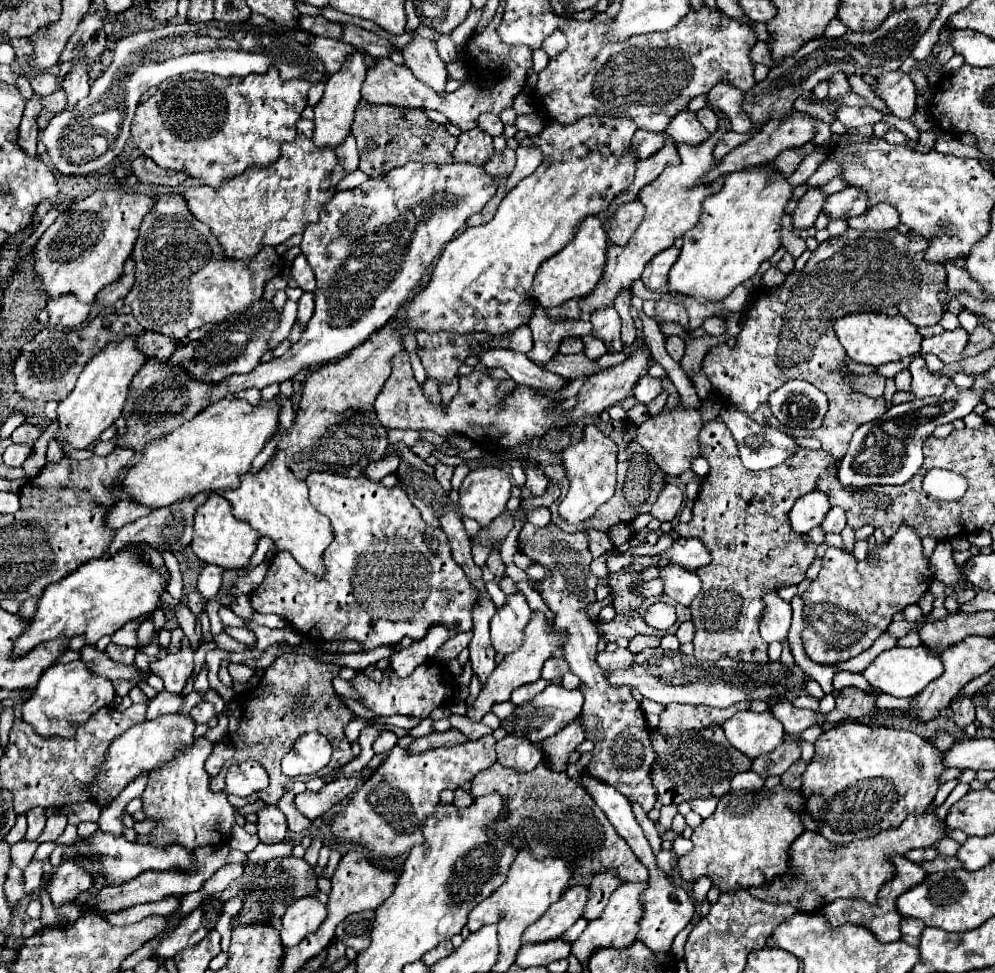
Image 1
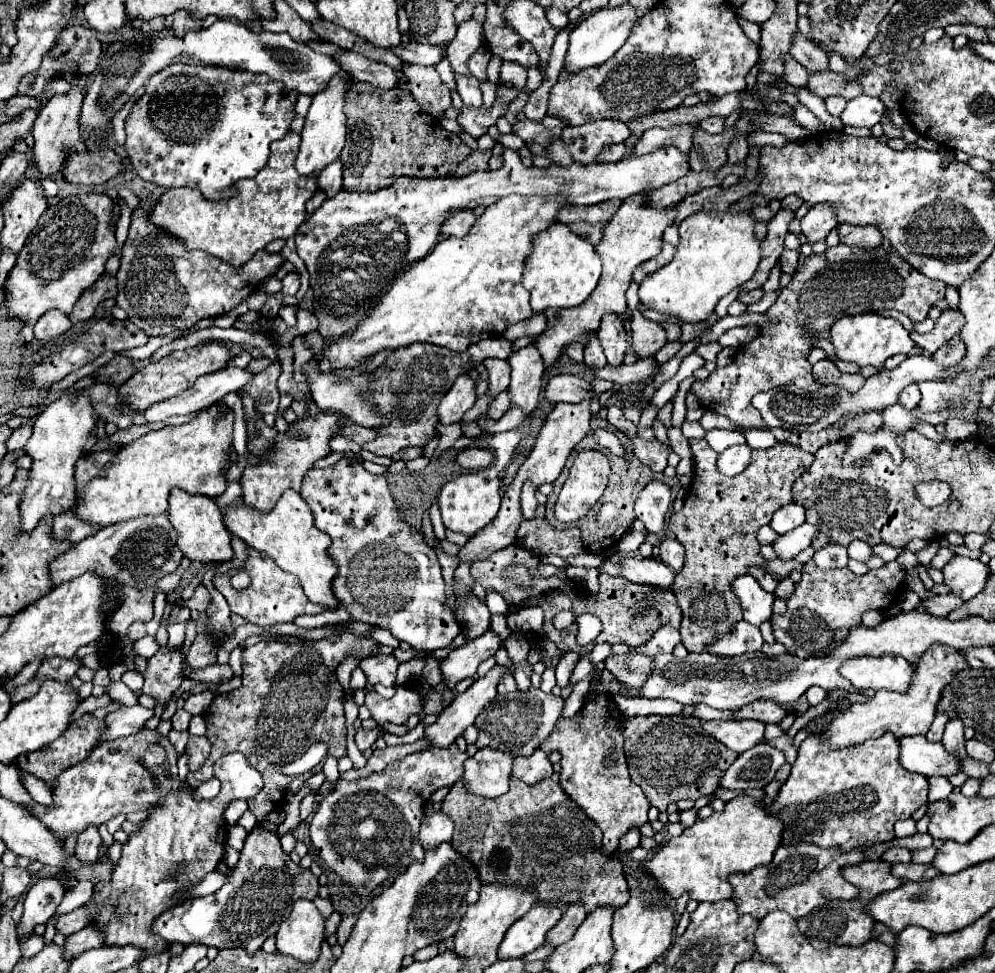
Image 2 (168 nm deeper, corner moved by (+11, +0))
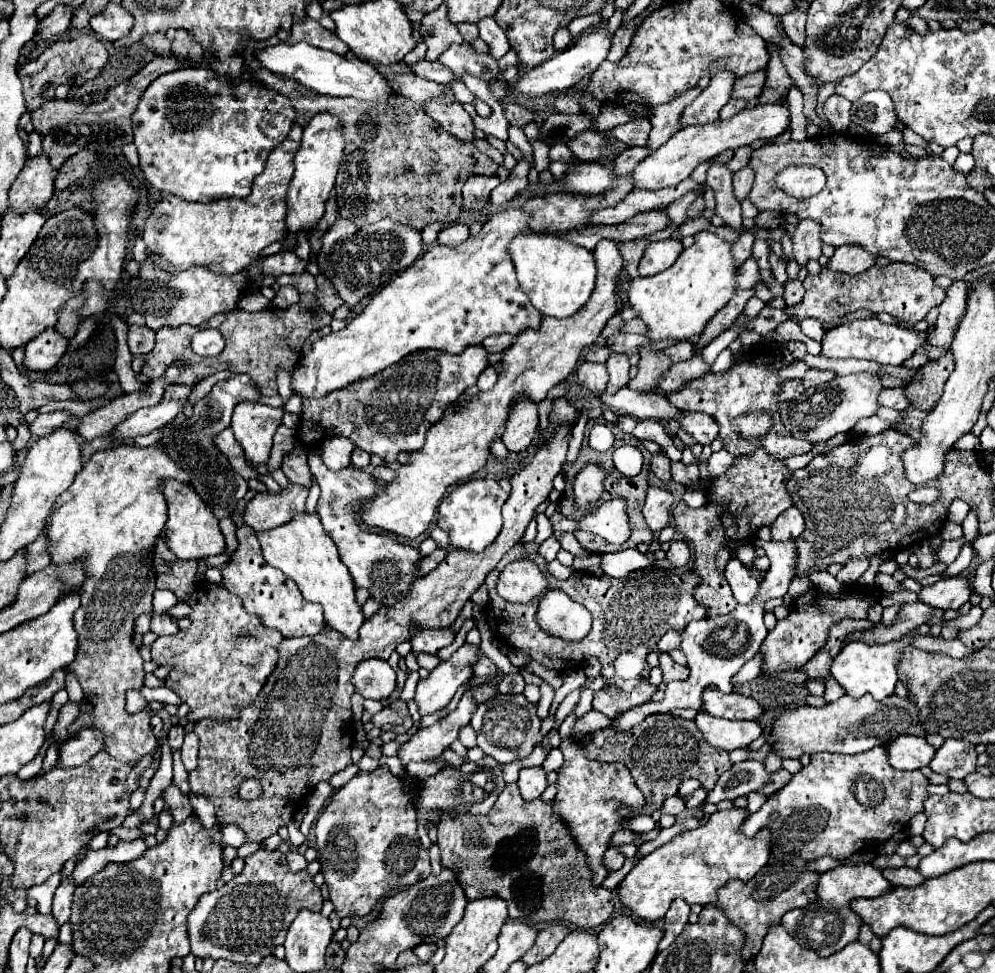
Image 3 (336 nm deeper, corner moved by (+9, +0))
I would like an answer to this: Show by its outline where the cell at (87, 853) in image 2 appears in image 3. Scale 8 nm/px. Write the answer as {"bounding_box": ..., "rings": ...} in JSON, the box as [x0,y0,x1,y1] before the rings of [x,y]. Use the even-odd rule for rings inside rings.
{"bounding_box":[52,876,76,924],"rings":[[[66,876],[62,880],[62,884],[58,886],[56,894],[54,894],[54,906],[52,906],[52,912],[54,916],[58,918],[58,924],[64,924],[68,918],[70,918],[70,912],[72,912],[72,896],[74,896],[74,890],[76,890],[76,882],[70,876]]]}

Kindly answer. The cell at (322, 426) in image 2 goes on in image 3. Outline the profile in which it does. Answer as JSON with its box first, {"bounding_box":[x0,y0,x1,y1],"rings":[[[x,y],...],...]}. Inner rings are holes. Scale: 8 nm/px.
{"bounding_box":[244,484,308,530],"rings":[[[288,484],[278,494],[274,492],[256,492],[256,496],[248,502],[244,522],[250,524],[250,528],[258,530],[270,530],[280,524],[286,524],[294,512],[304,510],[308,496],[308,488],[300,484]]]}

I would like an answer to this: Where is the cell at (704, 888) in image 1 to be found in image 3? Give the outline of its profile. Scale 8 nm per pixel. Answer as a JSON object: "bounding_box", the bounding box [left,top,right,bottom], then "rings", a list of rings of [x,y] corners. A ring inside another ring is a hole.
{"bounding_box":[658,898,690,950],"rings":[[[676,898],[664,916],[664,936],[658,946],[660,950],[668,948],[676,940],[676,936],[679,936],[688,922],[688,914],[690,914],[690,904],[686,904],[684,898]]]}

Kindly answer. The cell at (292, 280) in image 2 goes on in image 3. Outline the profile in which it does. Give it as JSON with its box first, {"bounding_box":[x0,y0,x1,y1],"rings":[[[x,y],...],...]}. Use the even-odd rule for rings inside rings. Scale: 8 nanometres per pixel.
{"bounding_box":[272,286,298,308],"rings":[[[280,286],[280,290],[278,290],[278,294],[276,294],[276,298],[272,300],[274,302],[274,306],[276,308],[288,308],[288,306],[292,306],[292,304],[296,304],[298,302],[298,290],[294,288],[294,286]]]}

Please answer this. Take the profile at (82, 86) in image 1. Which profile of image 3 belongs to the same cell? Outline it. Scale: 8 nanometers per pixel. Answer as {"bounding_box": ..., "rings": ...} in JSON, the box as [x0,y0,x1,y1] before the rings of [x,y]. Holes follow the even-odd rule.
{"bounding_box":[10,152,56,208],"rings":[[[42,152],[26,162],[26,168],[20,172],[14,188],[10,188],[10,208],[44,208],[54,194],[56,170],[50,164],[50,158]]]}

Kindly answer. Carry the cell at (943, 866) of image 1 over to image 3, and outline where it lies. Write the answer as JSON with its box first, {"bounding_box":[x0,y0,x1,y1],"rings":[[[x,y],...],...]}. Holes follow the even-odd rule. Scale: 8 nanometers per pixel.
{"bounding_box":[884,866,926,886],"rings":[[[908,866],[888,868],[888,870],[884,870],[884,876],[894,886],[918,886],[918,884],[922,884],[926,880],[916,868],[908,868]]]}

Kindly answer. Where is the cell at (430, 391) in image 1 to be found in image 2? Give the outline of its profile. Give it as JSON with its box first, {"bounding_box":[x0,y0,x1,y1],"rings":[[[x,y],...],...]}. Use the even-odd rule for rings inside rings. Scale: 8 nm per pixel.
{"bounding_box":[329,434,362,454],"rings":[[[339,434],[333,435],[329,443],[332,452],[347,452],[351,451],[354,454],[358,454],[362,447],[347,438],[340,436]]]}

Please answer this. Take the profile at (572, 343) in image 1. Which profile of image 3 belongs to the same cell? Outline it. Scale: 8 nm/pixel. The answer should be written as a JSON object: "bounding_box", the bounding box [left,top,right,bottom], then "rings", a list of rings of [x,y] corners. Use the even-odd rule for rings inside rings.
{"bounding_box":[584,346,610,362],"rings":[[[590,346],[586,348],[584,352],[584,360],[590,360],[590,362],[606,362],[610,356],[610,348],[608,346]]]}

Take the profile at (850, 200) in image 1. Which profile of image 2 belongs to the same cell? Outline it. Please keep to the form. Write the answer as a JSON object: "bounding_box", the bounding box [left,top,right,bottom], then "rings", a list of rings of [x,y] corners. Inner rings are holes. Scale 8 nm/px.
{"bounding_box":[800,204,838,244],"rings":[[[816,204],[808,210],[808,214],[800,220],[802,222],[802,234],[808,238],[808,244],[824,242],[828,232],[838,226],[836,212],[828,204]]]}

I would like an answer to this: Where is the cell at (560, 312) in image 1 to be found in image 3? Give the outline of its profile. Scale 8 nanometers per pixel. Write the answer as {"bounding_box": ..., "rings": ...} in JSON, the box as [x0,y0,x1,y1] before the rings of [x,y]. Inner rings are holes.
{"bounding_box":[482,334,514,352],"rings":[[[498,334],[498,336],[488,336],[484,342],[482,342],[482,346],[484,348],[490,348],[490,352],[504,352],[504,350],[508,350],[510,346],[512,346],[512,342],[514,342],[514,334]]]}

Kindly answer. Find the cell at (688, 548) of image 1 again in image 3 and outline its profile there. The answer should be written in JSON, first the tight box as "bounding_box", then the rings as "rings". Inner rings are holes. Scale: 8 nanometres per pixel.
{"bounding_box":[666,540,690,566],"rings":[[[678,540],[678,542],[672,542],[670,544],[670,550],[666,552],[666,558],[674,564],[674,566],[686,566],[690,562],[690,548],[686,542]]]}

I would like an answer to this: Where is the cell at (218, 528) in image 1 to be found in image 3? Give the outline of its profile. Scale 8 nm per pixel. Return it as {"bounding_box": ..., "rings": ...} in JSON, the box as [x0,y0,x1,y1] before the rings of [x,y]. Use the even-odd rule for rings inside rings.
{"bounding_box":[162,480,226,560],"rings":[[[166,480],[162,484],[162,492],[168,502],[168,522],[164,526],[164,536],[168,548],[180,560],[200,560],[208,556],[218,556],[226,550],[224,536],[218,526],[218,518],[214,516],[212,508],[200,500],[190,484],[182,484],[176,480]]]}

